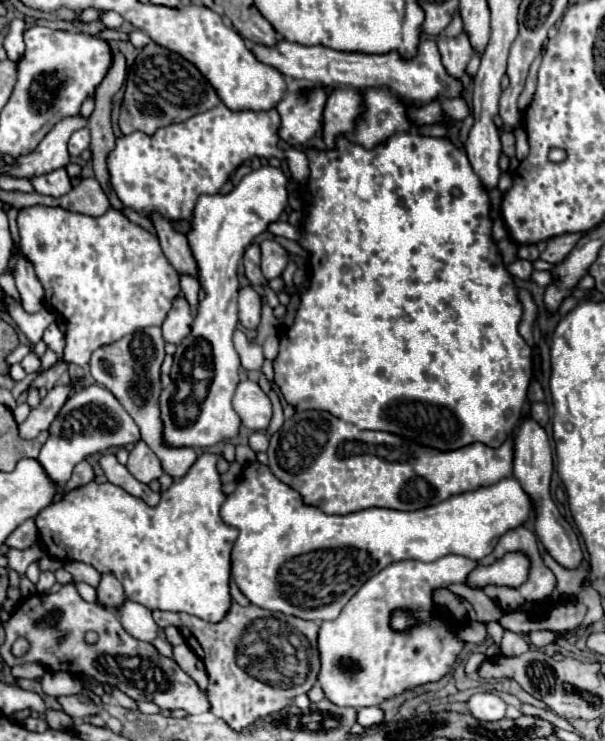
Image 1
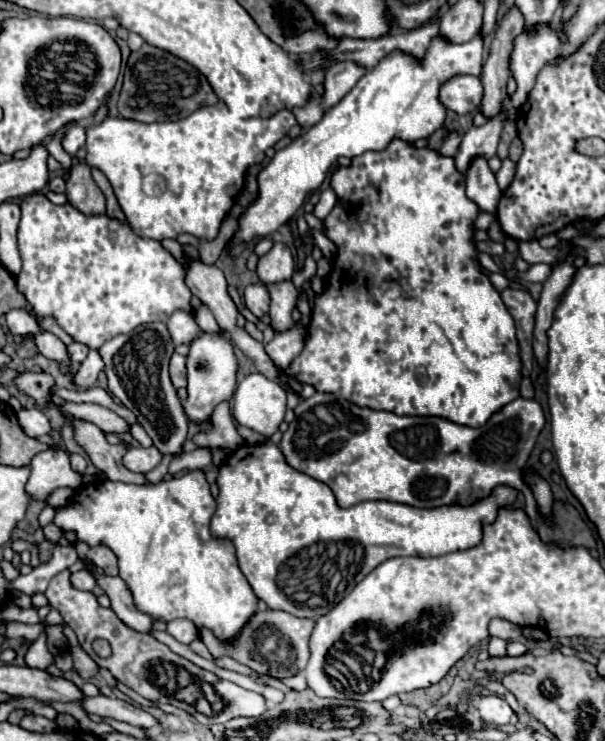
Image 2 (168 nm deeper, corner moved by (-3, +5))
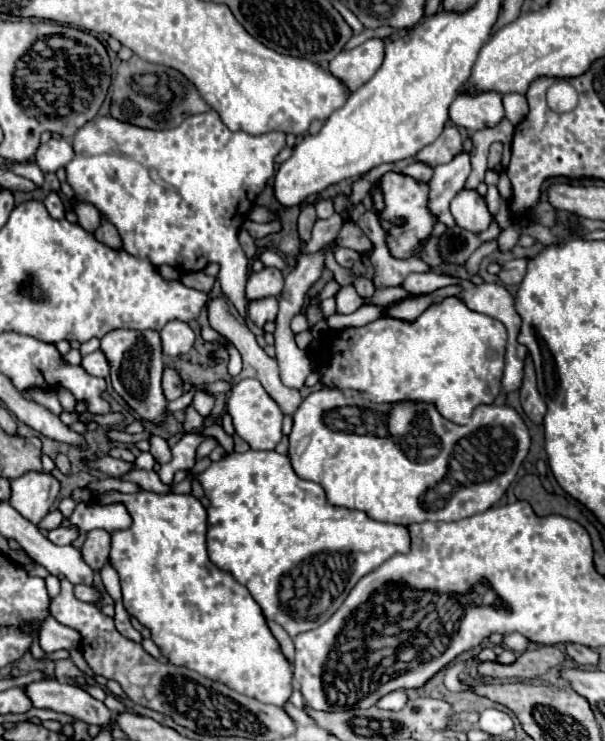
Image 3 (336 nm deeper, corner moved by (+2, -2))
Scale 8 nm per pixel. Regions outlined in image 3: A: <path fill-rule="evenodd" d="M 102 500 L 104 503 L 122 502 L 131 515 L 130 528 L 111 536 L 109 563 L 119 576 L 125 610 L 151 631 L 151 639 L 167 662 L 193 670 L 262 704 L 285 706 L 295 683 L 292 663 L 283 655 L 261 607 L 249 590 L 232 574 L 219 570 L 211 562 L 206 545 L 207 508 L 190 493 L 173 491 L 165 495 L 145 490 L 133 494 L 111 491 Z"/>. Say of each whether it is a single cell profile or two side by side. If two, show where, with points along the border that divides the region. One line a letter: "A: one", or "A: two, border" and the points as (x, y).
A: one

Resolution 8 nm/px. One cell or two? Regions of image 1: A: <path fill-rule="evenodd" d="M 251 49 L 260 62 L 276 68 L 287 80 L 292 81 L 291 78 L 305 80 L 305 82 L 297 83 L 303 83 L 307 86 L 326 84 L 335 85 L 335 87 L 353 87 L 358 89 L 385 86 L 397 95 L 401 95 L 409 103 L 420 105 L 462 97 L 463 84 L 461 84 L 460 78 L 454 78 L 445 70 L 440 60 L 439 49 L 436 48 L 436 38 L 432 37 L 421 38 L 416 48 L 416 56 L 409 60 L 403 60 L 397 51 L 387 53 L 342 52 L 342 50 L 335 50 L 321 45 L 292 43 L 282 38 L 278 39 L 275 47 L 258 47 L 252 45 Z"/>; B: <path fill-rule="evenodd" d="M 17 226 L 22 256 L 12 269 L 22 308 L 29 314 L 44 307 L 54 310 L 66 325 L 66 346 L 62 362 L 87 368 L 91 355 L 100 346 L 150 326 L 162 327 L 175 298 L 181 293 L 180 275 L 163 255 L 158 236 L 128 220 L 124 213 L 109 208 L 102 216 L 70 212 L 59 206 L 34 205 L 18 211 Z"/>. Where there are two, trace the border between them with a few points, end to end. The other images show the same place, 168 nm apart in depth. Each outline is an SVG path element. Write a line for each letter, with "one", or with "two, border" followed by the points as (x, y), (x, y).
A: one
B: two, border (22, 256), (29, 262), (35, 277), (40, 283), (43, 292), (42, 299), (46, 306)

